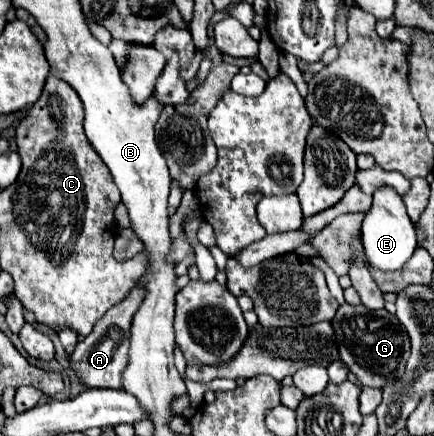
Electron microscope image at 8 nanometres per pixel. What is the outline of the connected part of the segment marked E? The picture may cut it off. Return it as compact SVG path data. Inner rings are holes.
M379 187L373 193L373 207L369 211L369 215L365 215L363 219L363 247L365 247L365 255L369 259L369 263L373 267L377 267L379 271L397 271L399 267L403 267L415 247L415 225L411 223L403 197L397 195L397 191L393 191L393 187Z

